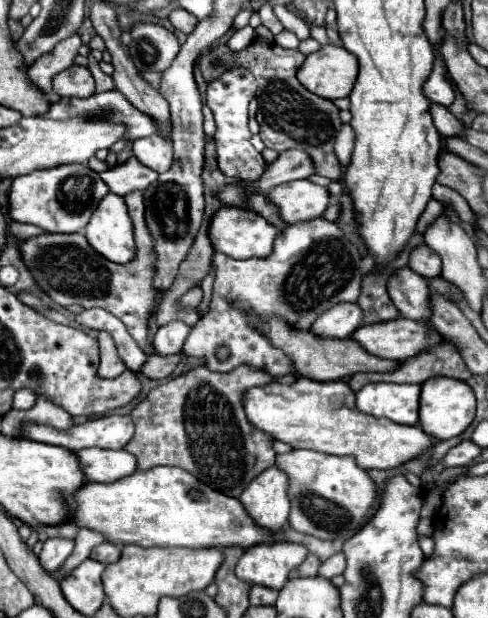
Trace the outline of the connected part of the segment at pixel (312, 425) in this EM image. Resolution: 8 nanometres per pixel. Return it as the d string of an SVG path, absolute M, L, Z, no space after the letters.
M298 378L294 384L266 384L246 390L242 404L250 424L292 448L320 450L334 456L352 456L364 470L396 468L432 446L430 436L416 426L374 418L356 408L356 394L346 382L316 382Z

